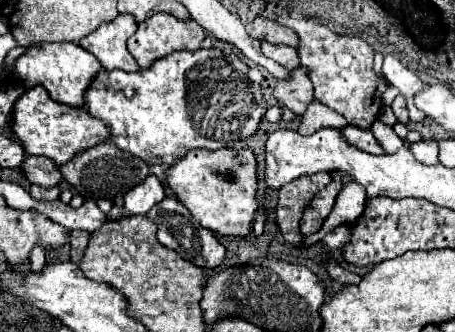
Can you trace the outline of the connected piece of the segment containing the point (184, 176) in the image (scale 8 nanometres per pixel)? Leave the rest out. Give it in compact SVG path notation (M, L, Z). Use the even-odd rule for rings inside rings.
M250 148L244 150L194 150L168 170L168 186L186 208L216 234L248 234L258 212L258 164ZM212 212L212 218L208 218Z

